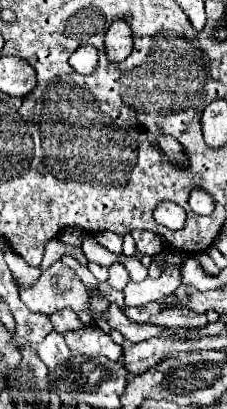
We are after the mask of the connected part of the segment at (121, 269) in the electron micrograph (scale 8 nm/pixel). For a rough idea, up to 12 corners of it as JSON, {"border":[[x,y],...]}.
{"border":[[122,263],[110,267],[108,283],[122,291],[130,275]]}

